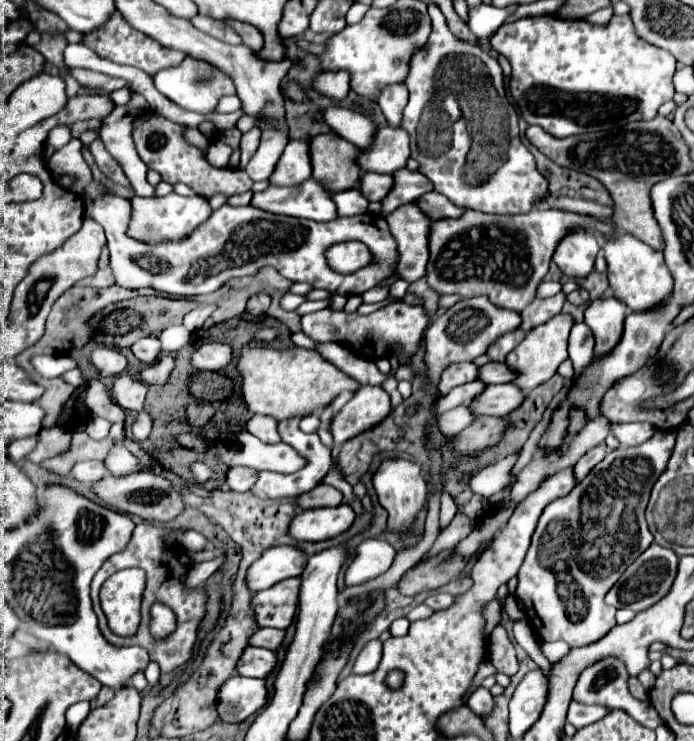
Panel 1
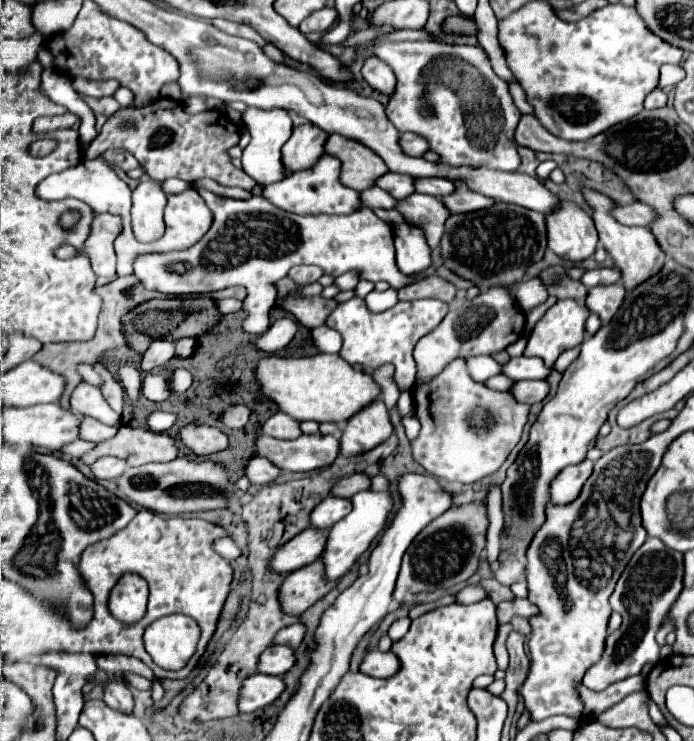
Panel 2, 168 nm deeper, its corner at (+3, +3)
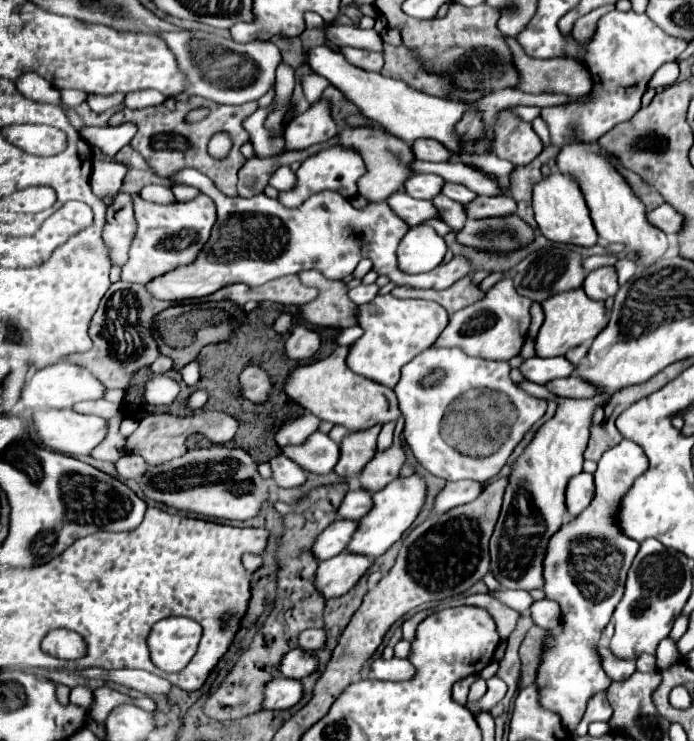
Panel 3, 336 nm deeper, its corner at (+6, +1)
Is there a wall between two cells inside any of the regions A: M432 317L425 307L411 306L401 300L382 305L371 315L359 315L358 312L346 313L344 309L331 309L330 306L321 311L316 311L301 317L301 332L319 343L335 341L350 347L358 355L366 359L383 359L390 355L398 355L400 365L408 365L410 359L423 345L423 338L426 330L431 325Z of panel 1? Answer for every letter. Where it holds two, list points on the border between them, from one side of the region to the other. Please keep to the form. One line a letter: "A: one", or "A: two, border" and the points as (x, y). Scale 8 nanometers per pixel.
A: one

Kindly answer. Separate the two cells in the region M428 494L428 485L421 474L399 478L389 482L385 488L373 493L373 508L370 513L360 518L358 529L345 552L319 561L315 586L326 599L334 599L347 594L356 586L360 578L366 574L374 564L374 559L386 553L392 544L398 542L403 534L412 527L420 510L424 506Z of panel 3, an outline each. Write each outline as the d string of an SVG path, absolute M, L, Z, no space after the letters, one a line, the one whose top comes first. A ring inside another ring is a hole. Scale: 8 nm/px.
M421 474L399 478L389 482L385 488L373 493L373 508L360 518L358 529L346 549L347 552L369 555L375 559L386 553L392 544L398 542L403 534L412 527L428 494L428 485Z
M342 552L329 560L319 561L315 586L326 599L347 594L374 564L369 555Z

